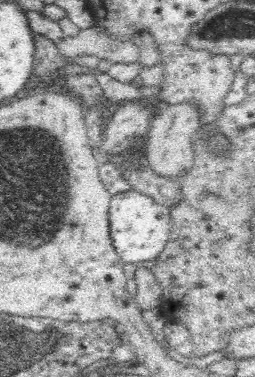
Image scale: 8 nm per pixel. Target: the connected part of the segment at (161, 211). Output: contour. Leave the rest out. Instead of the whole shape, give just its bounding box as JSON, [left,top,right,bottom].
[108,189,172,265]

